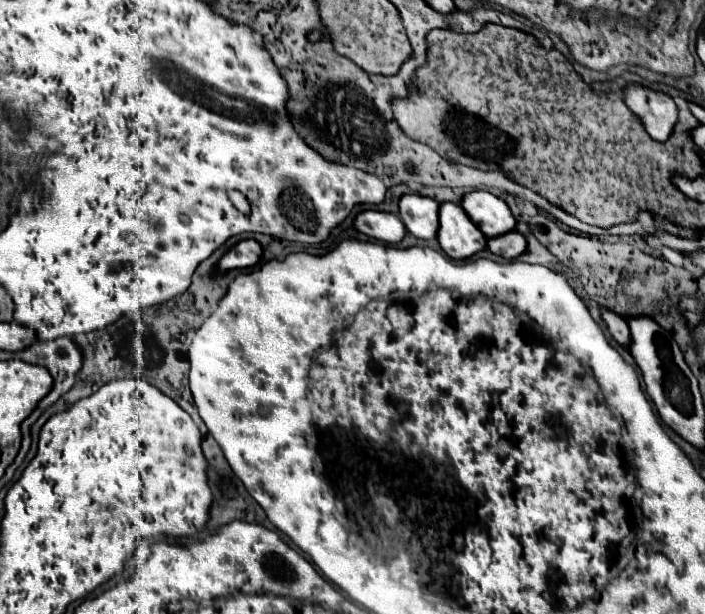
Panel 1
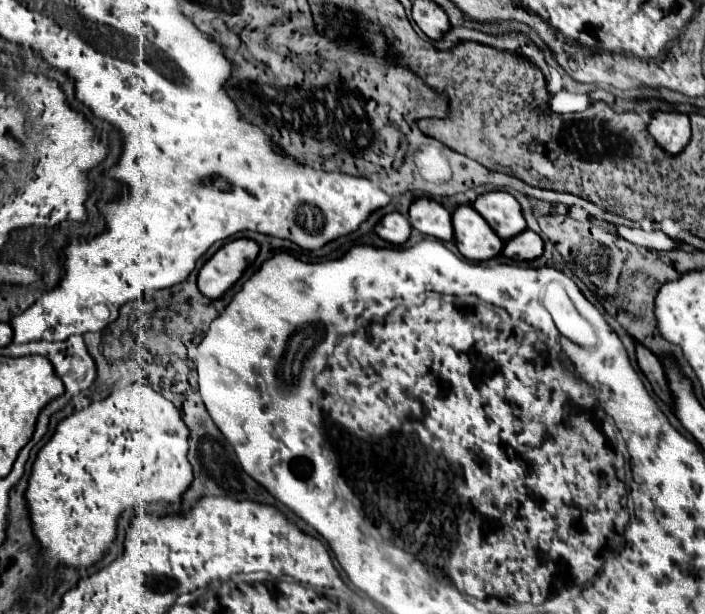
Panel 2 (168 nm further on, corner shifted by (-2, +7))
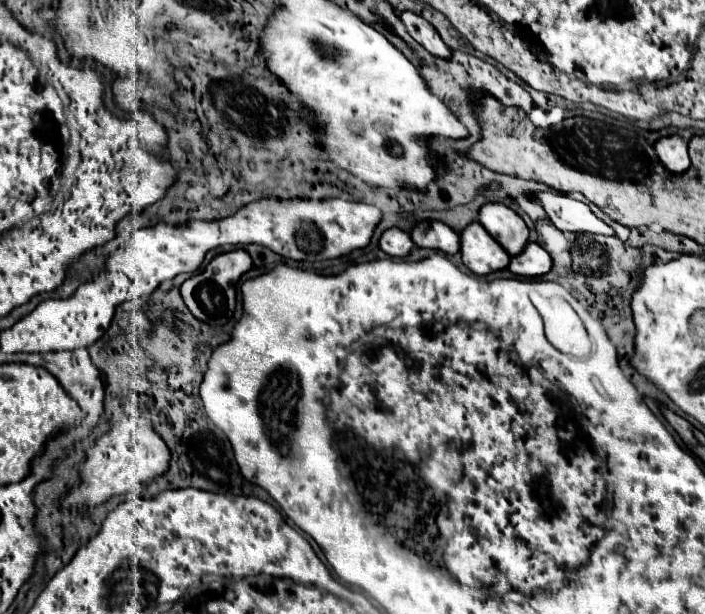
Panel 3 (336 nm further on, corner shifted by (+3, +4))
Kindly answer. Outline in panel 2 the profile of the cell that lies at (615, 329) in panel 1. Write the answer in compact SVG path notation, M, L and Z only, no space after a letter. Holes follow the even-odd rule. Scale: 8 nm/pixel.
M635 340L635 354L637 354L637 362L639 362L639 368L645 372L645 376L649 378L655 394L667 402L671 406L671 392L667 388L667 382L665 382L665 376L663 376L663 366L659 362L659 358L647 350L641 342Z

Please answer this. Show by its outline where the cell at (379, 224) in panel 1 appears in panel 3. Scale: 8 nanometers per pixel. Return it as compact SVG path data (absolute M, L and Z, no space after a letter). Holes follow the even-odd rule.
M396 227L386 229L380 239L380 249L390 257L406 257L406 255L410 255L412 247L414 247L414 243L412 243L410 235Z

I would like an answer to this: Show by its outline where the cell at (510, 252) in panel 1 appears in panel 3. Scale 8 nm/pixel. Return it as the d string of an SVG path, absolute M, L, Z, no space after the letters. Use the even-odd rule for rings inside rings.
M528 243L520 255L512 257L508 269L520 277L540 277L552 269L552 259L538 243Z

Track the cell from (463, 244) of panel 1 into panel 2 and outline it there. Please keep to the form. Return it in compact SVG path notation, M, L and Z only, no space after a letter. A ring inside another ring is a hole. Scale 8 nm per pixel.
M461 204L453 212L453 232L459 252L469 260L489 260L503 248L501 238L477 214L473 206Z

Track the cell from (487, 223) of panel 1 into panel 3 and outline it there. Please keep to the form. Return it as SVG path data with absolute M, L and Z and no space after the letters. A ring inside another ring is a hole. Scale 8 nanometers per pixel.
M488 203L480 209L480 223L484 229L508 251L510 257L516 257L528 243L528 227L520 215L502 203Z

